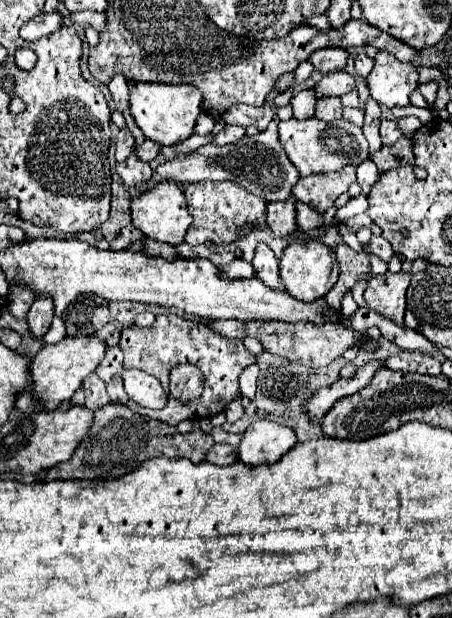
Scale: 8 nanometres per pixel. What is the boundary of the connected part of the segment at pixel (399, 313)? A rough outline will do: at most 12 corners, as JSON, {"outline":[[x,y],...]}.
{"outline":[[410,273],[368,281],[366,305],[404,325]]}

